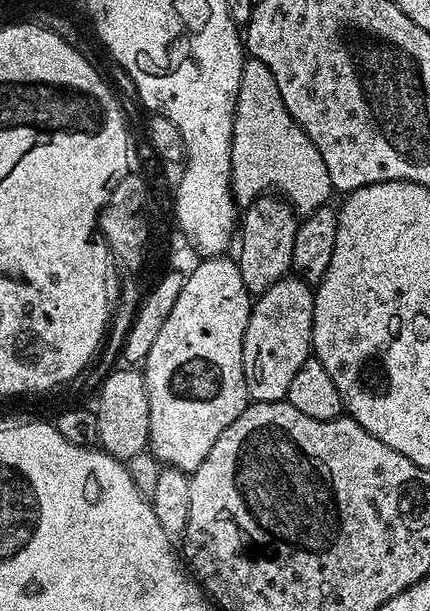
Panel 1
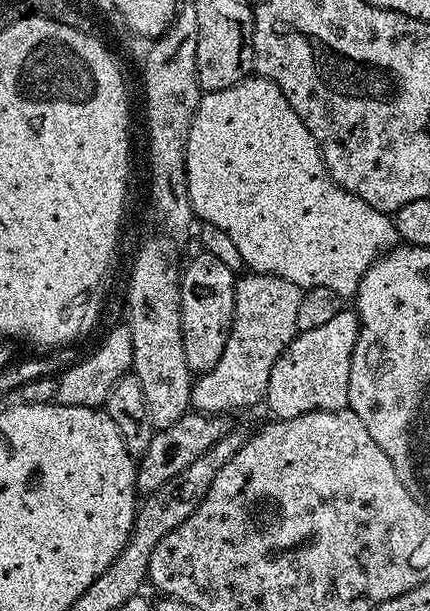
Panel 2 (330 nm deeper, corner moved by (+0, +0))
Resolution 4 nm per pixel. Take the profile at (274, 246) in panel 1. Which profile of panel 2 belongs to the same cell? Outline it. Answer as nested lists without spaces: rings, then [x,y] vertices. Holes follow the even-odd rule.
[[[249,271],[236,282],[232,329],[226,338],[226,350],[222,358],[214,362],[209,372],[201,372],[192,385],[191,407],[201,414],[229,414],[239,408],[252,408],[268,394],[270,370],[274,362],[286,350],[296,336],[298,302],[304,292],[286,278],[271,276],[265,272]]]

